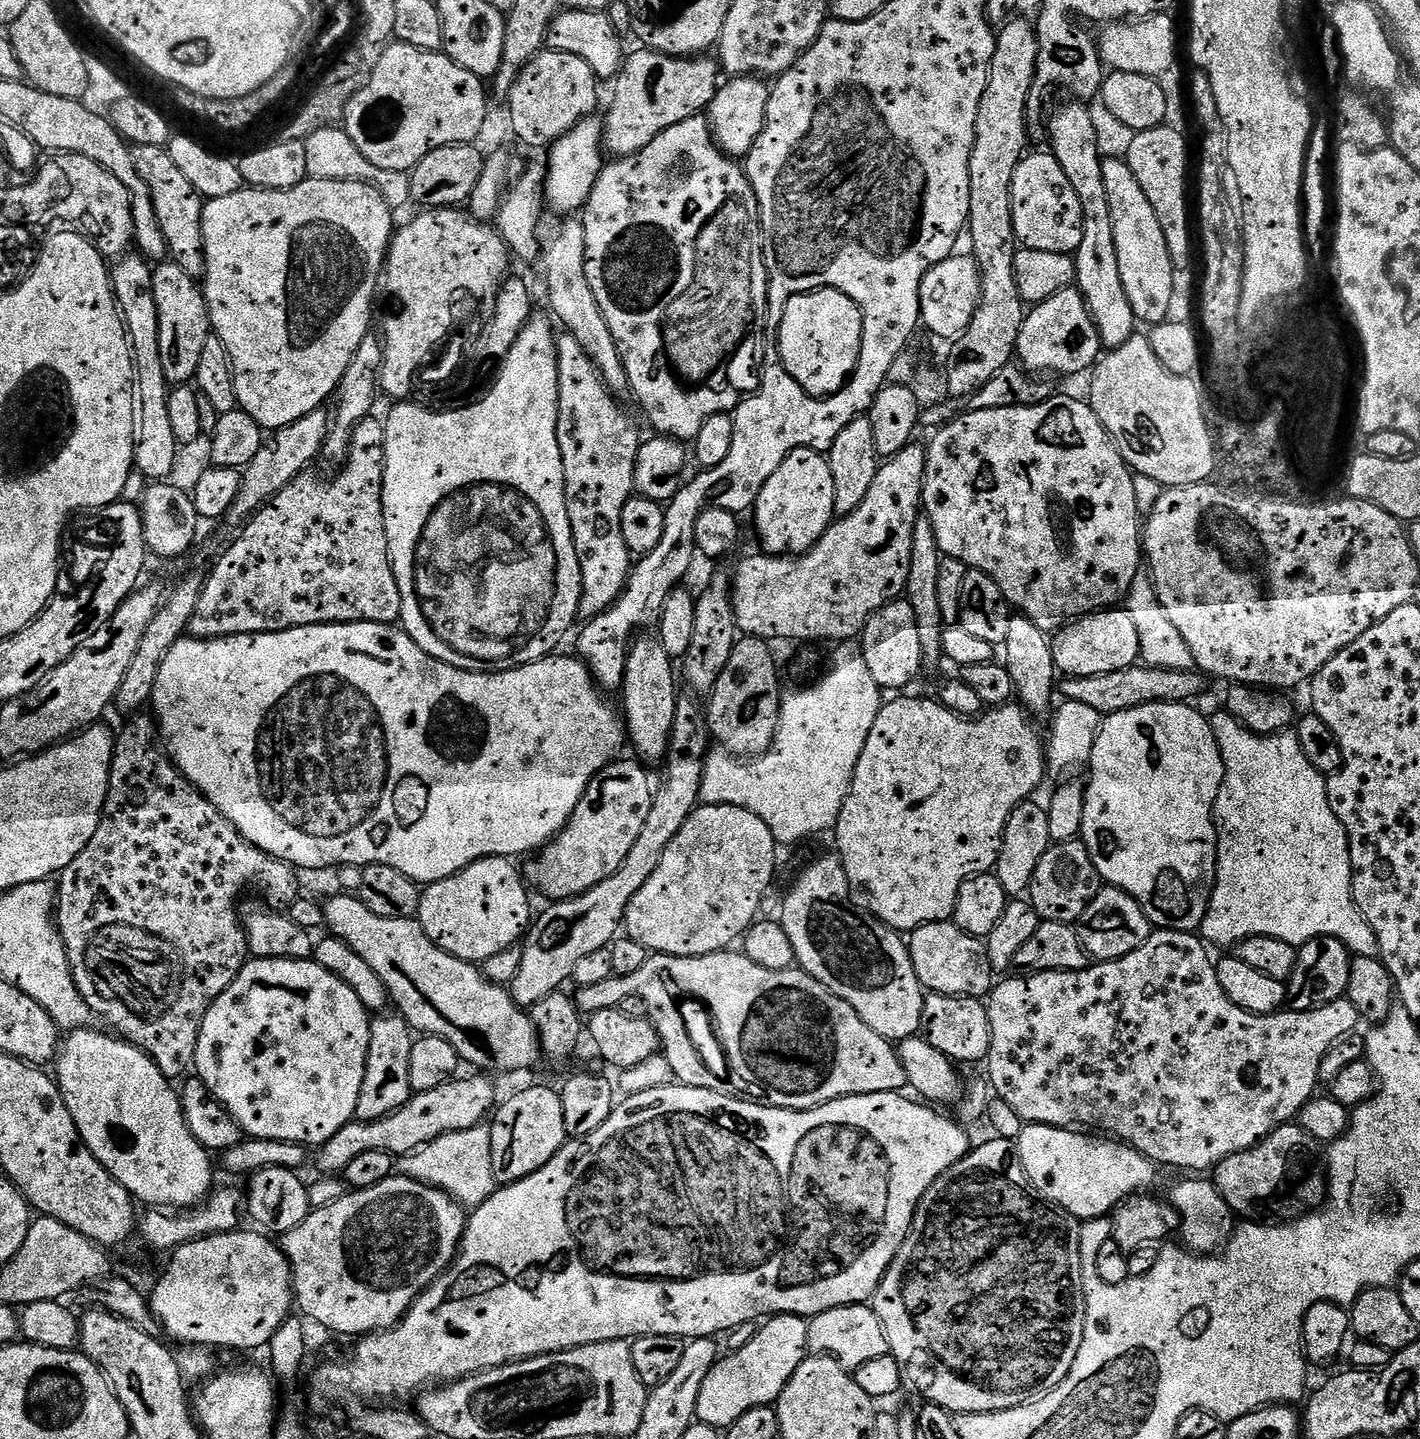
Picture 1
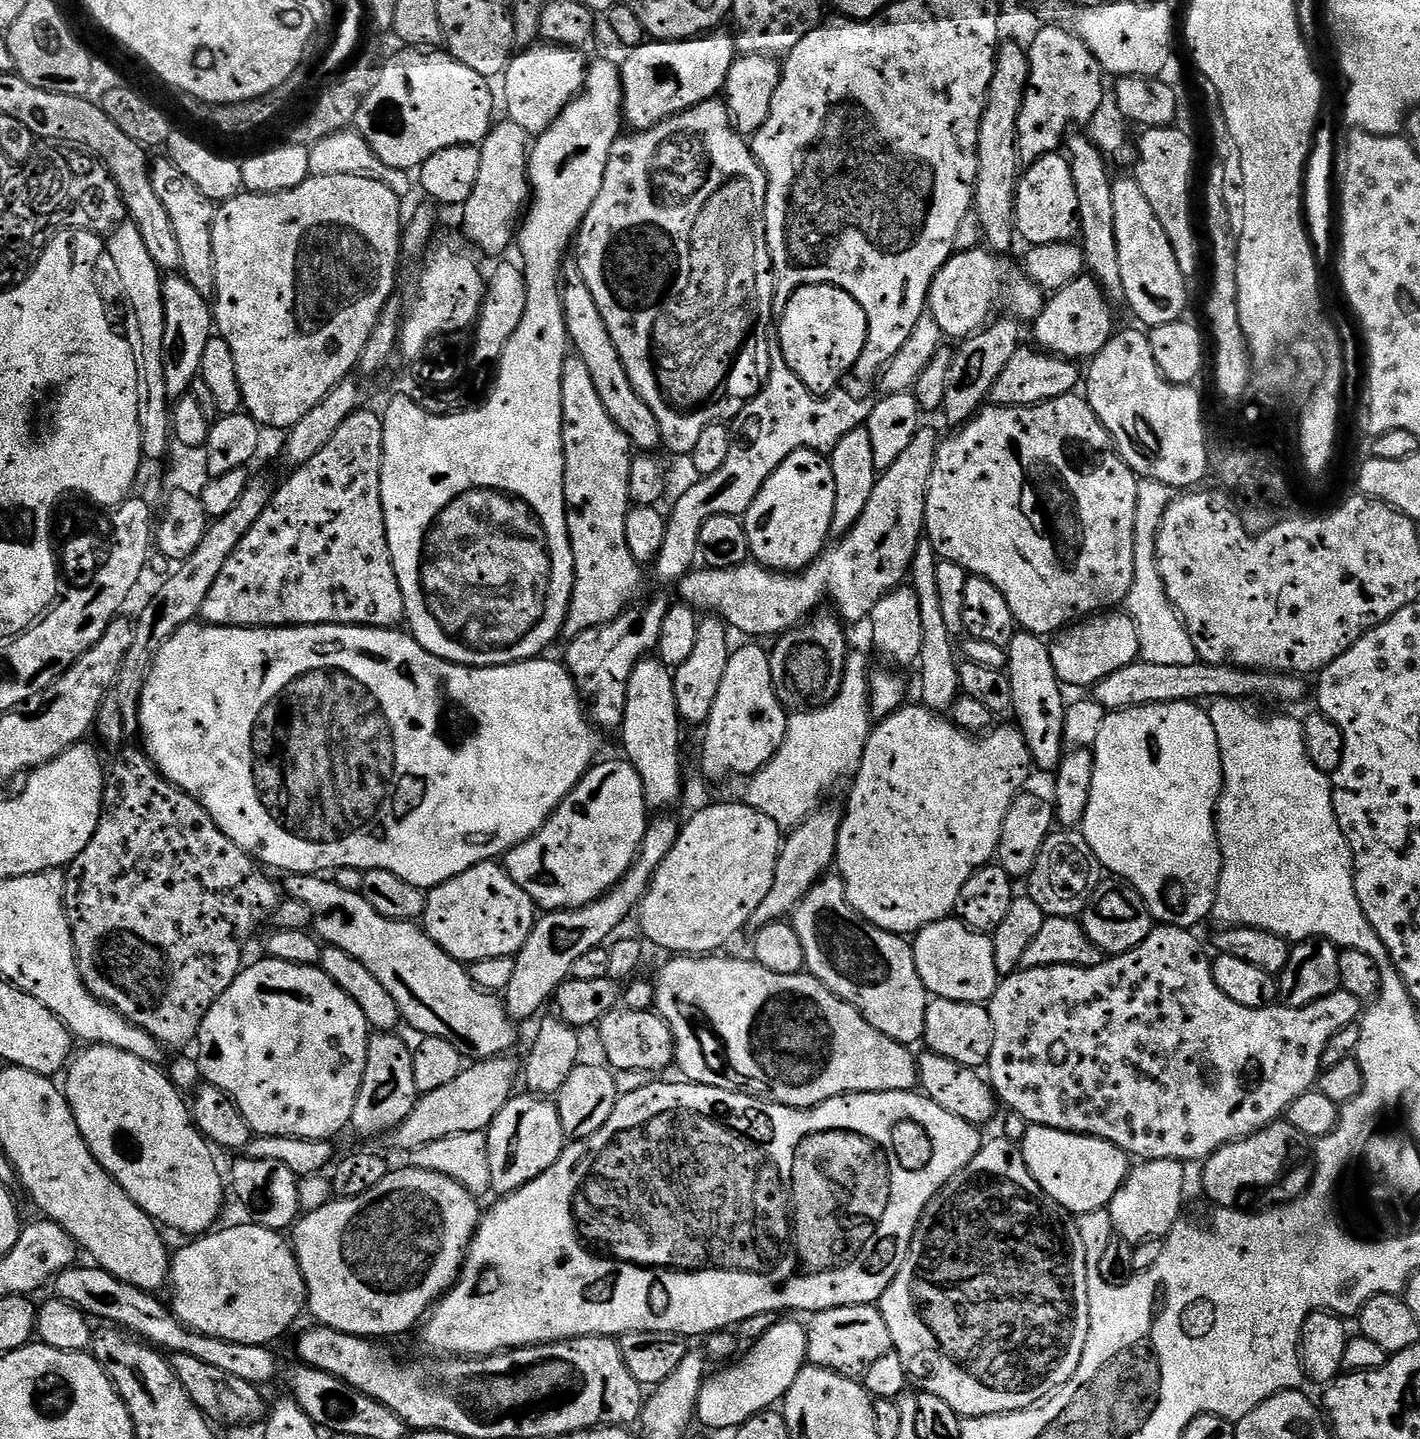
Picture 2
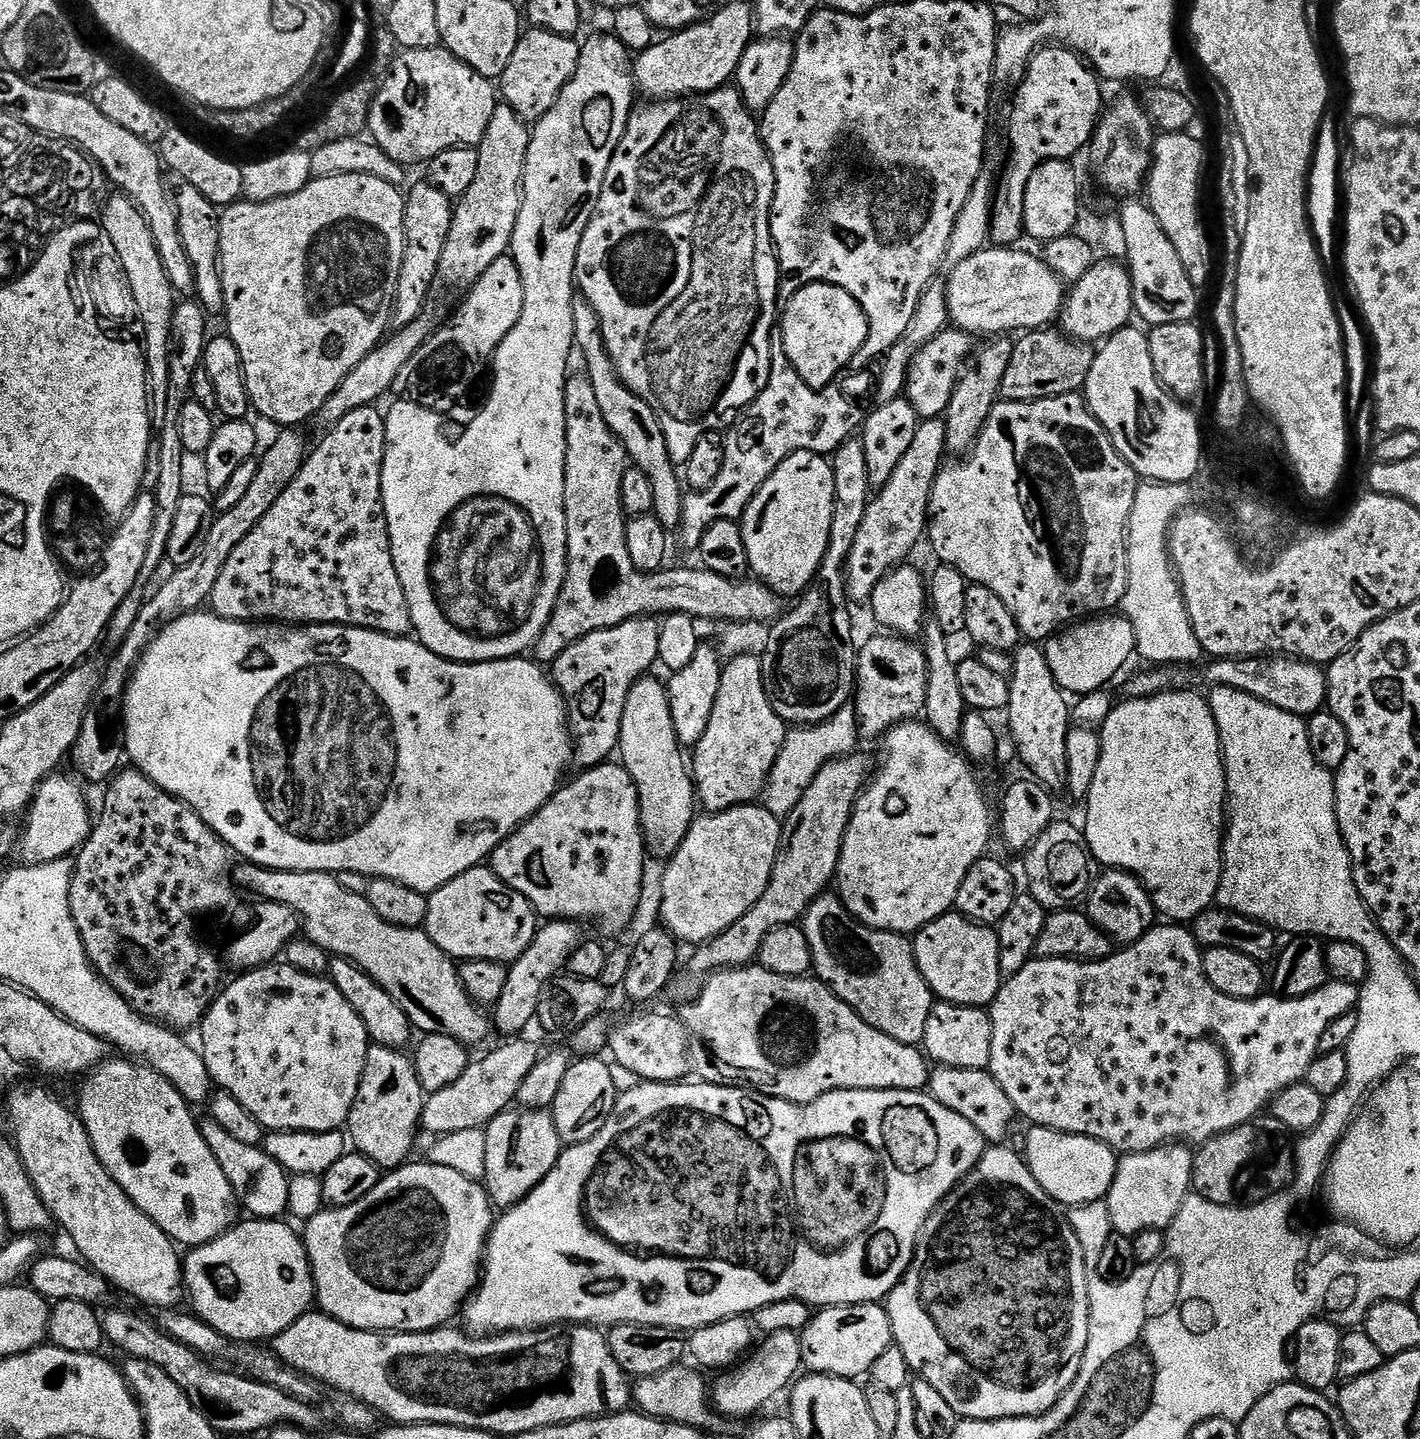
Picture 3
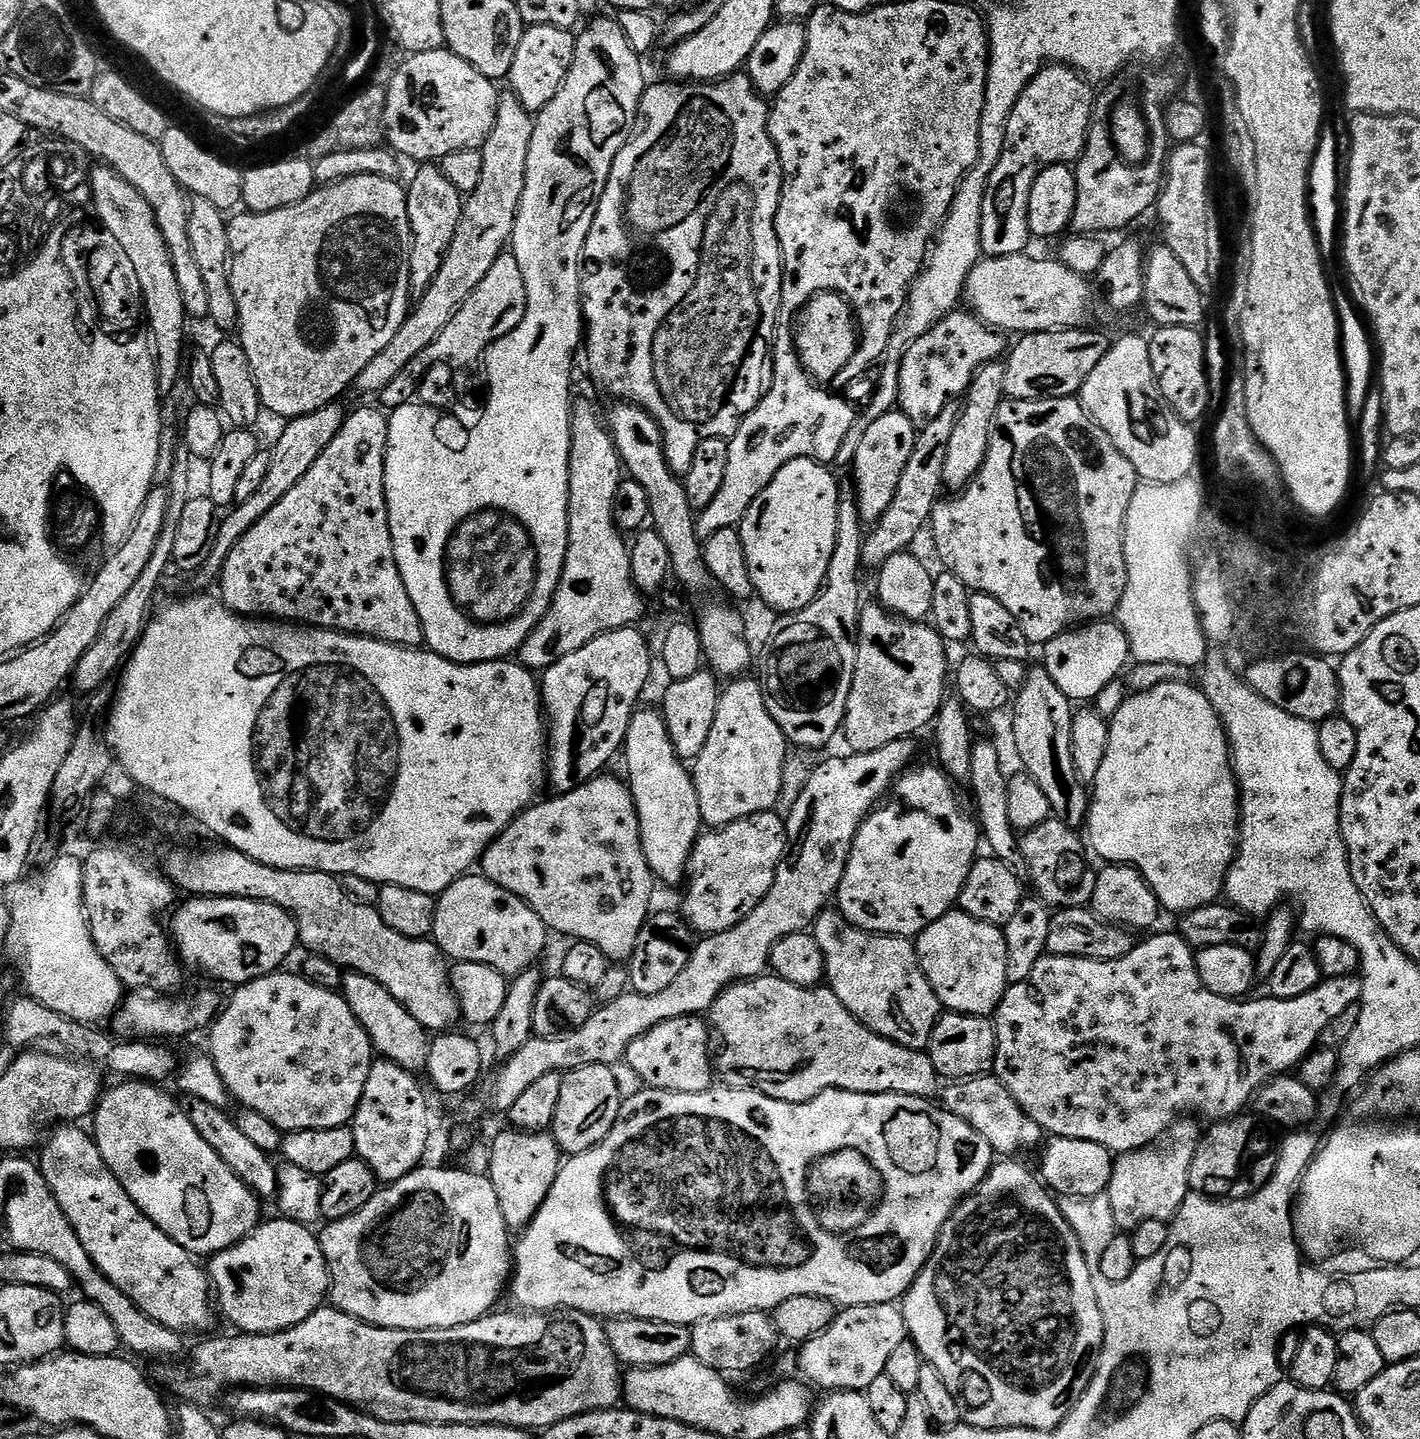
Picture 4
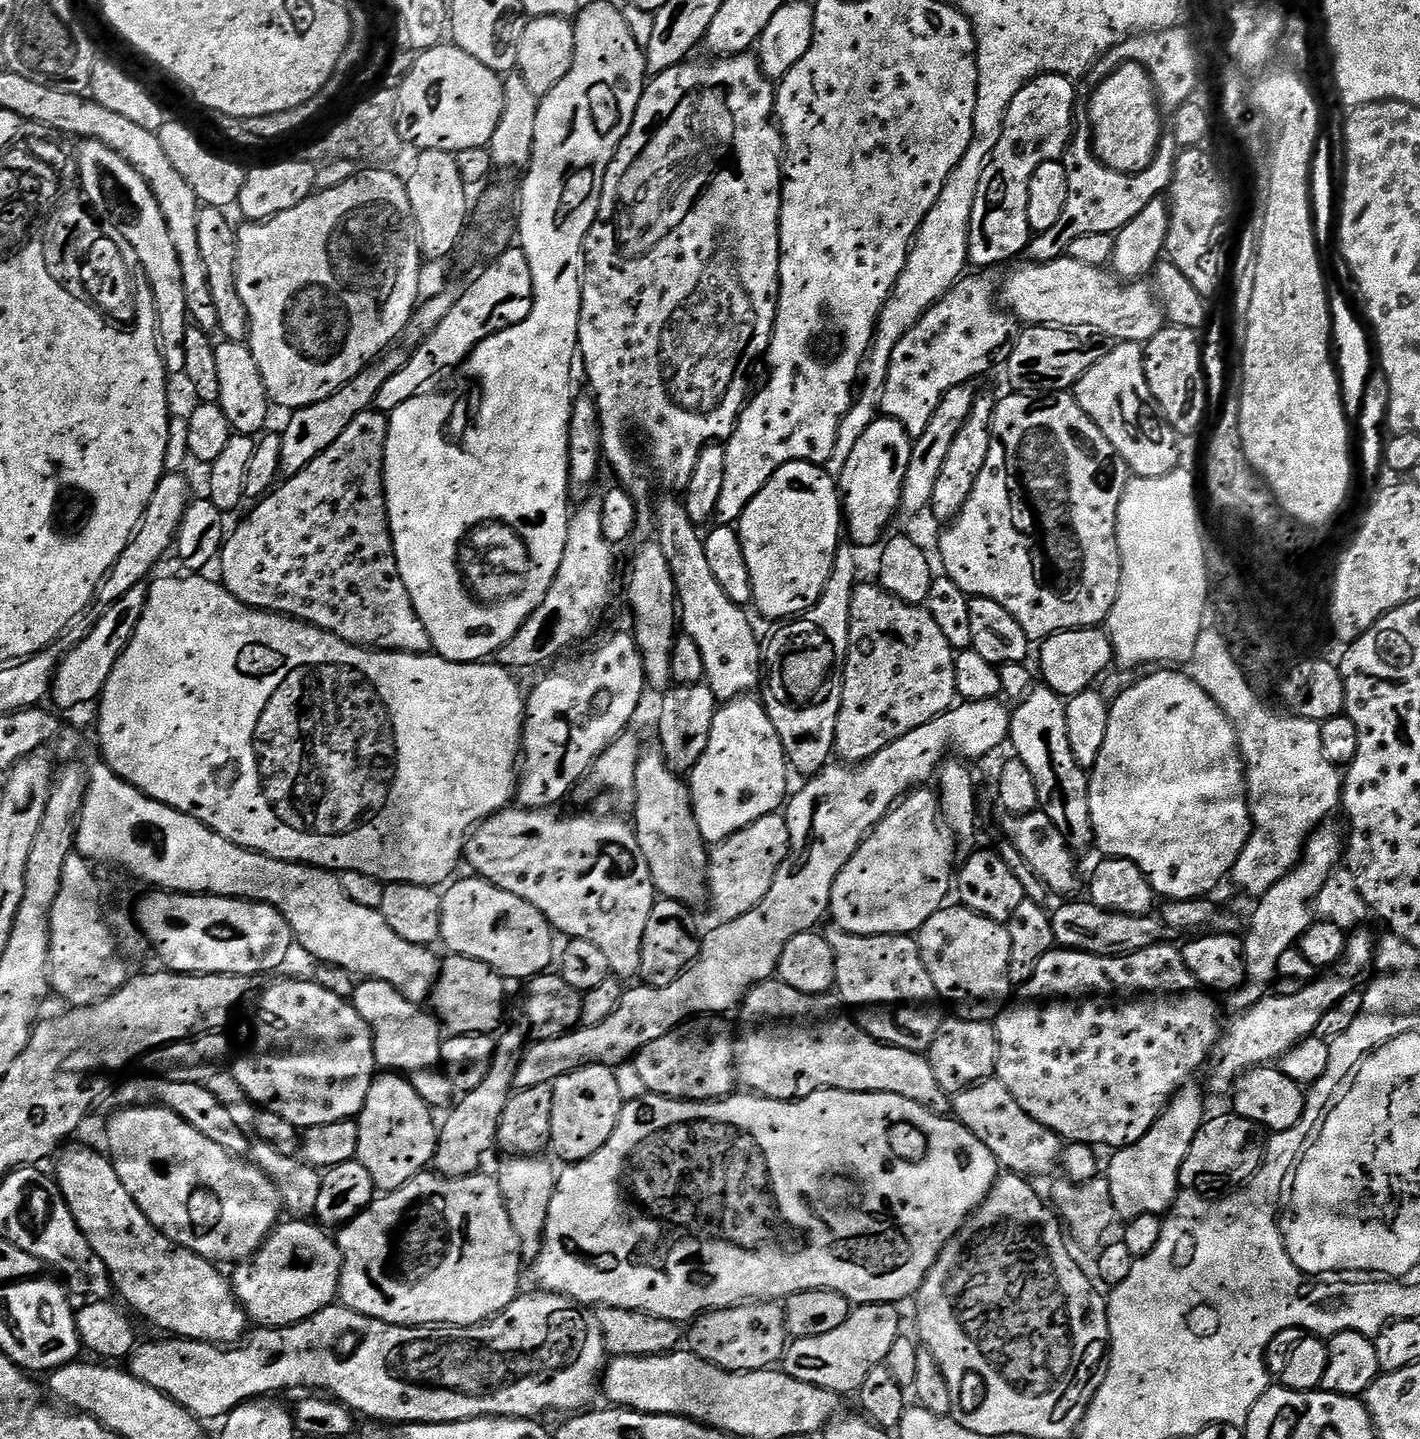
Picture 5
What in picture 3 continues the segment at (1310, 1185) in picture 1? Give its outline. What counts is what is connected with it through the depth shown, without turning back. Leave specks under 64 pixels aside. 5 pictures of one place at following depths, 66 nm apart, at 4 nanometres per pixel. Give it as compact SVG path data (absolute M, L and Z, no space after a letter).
M1261 1114L1234 1130L1223 1132L1221 1136L1207 1140L1205 1144L1199 1145L1192 1161L1192 1188L1195 1195L1215 1204L1247 1206L1262 1202L1273 1196L1275 1192L1280 1192L1288 1187L1294 1176L1294 1144L1287 1138L1289 1139L1282 1131L1280 1123L1271 1114Z

